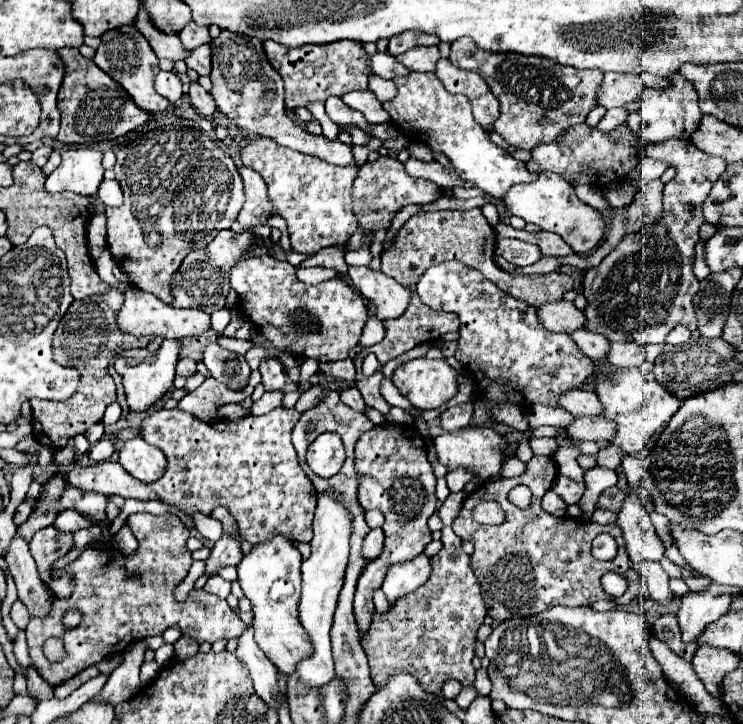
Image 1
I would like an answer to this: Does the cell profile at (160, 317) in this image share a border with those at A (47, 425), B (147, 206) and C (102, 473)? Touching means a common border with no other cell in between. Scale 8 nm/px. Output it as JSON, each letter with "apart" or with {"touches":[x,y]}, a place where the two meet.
{"A":{"touches":[118,323]},"B":{"touches":[151,293]},"C":"apart"}

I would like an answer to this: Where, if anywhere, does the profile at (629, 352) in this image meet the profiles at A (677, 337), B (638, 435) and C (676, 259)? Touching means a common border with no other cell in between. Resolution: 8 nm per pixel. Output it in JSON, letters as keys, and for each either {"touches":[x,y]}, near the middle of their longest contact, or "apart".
{"A":"apart","B":{"touches":[631,366]},"C":{"touches":[628,341]}}

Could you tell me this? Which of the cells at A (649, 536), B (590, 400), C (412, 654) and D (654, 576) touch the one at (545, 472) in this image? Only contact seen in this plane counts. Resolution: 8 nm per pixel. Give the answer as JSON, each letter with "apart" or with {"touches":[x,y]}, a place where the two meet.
{"A":{"touches":[624,541]},"B":"apart","C":{"touches":[478,584]},"D":{"touches":[638,574]}}

